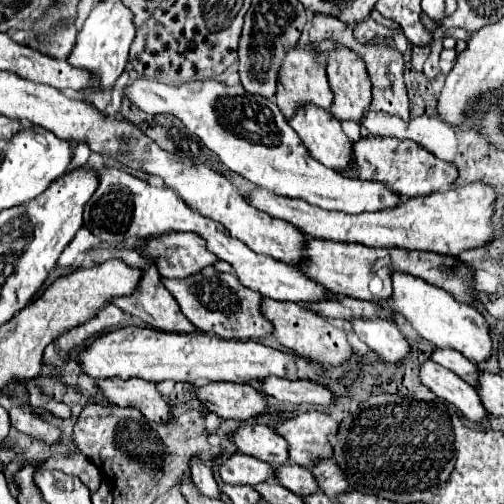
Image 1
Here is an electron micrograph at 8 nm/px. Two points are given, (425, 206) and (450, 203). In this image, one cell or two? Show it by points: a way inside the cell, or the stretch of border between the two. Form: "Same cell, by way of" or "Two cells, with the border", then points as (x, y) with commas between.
Same cell, by way of (440, 214)

